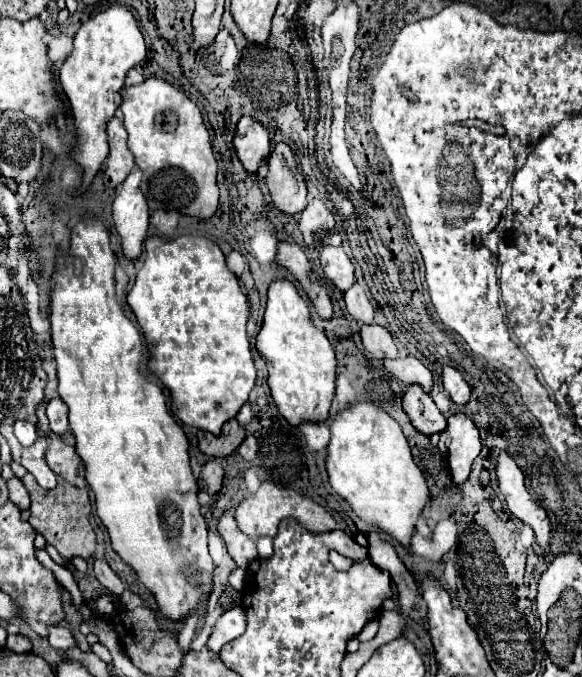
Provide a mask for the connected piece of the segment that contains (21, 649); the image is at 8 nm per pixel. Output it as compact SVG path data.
M9 634L7 648L17 654L25 654L25 652L31 652L31 640L23 634Z

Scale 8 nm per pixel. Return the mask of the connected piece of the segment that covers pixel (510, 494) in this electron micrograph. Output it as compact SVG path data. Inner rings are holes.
M503 450L497 456L497 484L501 494L507 500L507 508L525 524L529 524L537 536L537 542L543 550L549 548L549 532L551 522L547 518L547 512L533 502L531 494L525 488L525 478L521 468L515 464L515 460Z

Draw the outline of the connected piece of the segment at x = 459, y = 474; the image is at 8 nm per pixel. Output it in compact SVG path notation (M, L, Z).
M453 414L441 434L447 438L447 464L455 484L463 484L471 472L471 464L481 452L477 426L465 414Z

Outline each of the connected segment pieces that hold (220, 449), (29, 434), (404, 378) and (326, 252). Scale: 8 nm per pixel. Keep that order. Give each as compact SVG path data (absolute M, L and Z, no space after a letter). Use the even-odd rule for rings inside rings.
M231 418L229 422L223 424L223 430L219 436L199 430L197 438L199 438L199 450L203 454L215 456L215 458L225 458L231 452L235 452L239 448L239 444L245 440L245 428L235 418Z
M19 420L13 424L13 430L15 430L15 436L17 440L23 444L23 446L31 446L35 440L37 440L37 430L31 422L25 422L25 420Z
M413 356L397 358L397 360L383 360L383 366L403 384L419 384L425 392L431 392L431 388L433 388L431 370Z
M325 246L321 250L321 268L325 270L325 276L341 290L349 290L355 282L353 274L353 264L345 250L341 246Z

